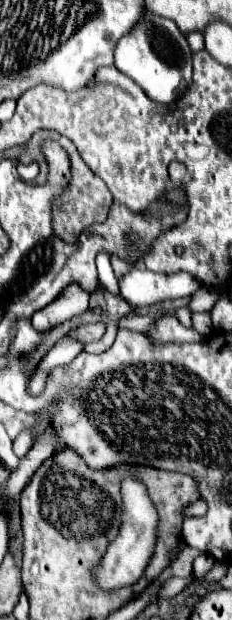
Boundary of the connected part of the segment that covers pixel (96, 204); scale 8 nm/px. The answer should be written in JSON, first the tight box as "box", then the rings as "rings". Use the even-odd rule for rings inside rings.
{"box":[58,136,112,242],"rings":[[[64,136],[58,138],[60,146],[68,152],[68,158],[70,158],[70,182],[66,186],[66,196],[70,196],[68,204],[66,204],[66,224],[68,224],[68,242],[74,242],[82,230],[90,228],[92,224],[96,222],[104,222],[108,218],[108,210],[110,210],[110,204],[112,204],[112,194],[108,192],[106,184],[82,162],[78,150],[72,146],[72,142]]]}

